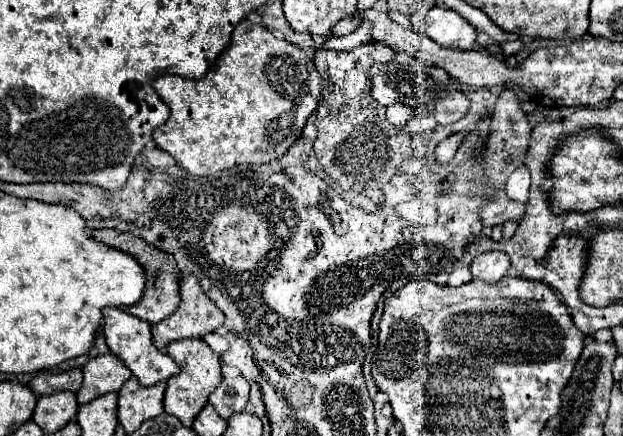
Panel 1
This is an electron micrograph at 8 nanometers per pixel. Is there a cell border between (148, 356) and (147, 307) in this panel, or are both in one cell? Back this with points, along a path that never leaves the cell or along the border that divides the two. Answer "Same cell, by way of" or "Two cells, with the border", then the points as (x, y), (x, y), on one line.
Two cells, with the border (125, 309), (126, 312), (133, 314), (134, 316), (136, 316), (136, 318), (140, 318), (140, 320), (145, 320), (146, 322), (149, 322), (152, 325)

